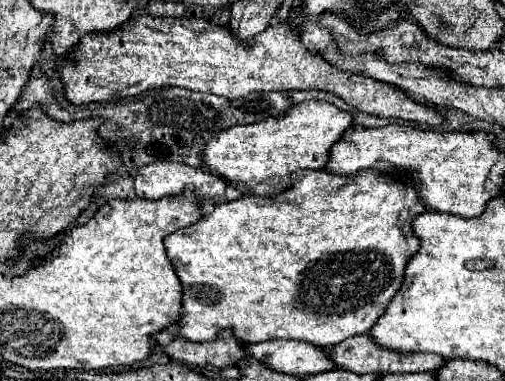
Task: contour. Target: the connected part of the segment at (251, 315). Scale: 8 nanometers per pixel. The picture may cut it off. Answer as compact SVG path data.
M313 169L293 173L291 187L279 193L277 197L241 197L229 203L215 205L215 209L203 215L197 223L183 227L183 231L175 231L163 239L167 257L173 263L173 269L183 287L183 299L181 299L183 303L177 321L179 327L177 335L189 341L203 341L203 327L215 327L215 329L231 329L231 333L245 343L259 343L265 339L295 339L295 341L315 343L317 347L333 347L335 343L341 343L347 337L367 333L373 327L373 323L383 315L385 307L401 287L405 265L419 249L419 239L415 239L411 231L411 219L423 211L425 207L417 199L413 185L405 185L395 177L373 173L373 171L361 171L355 177L341 177L341 175L329 175L325 171L313 171Z

